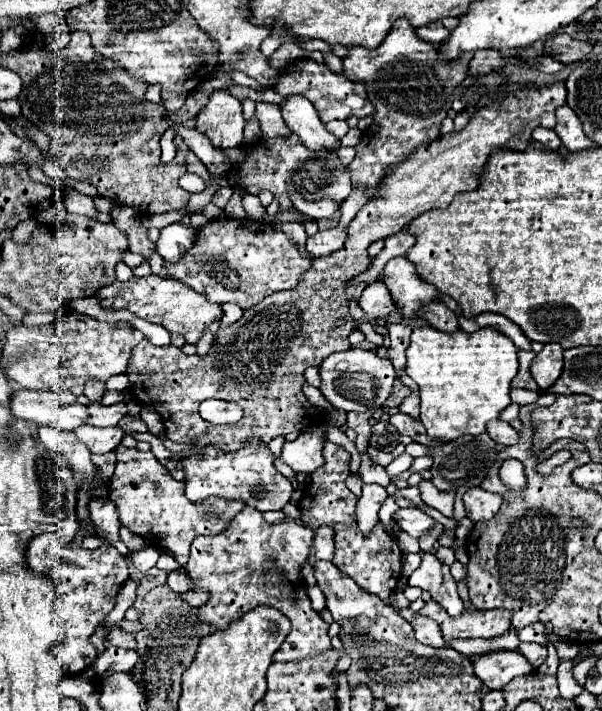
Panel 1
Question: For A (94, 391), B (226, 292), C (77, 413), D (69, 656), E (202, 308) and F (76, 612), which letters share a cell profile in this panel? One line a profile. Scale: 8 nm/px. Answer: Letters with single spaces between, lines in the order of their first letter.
A
B
C
D F
E

